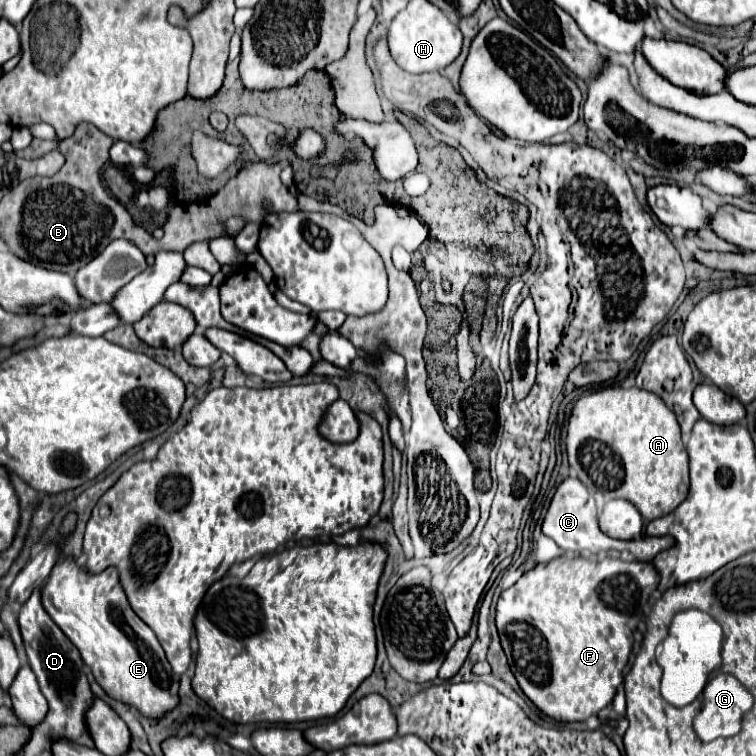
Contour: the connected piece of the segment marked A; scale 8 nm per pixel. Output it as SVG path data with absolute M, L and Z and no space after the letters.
M609 386L579 398L569 418L567 454L573 472L589 488L591 494L601 492L607 498L623 498L635 504L647 522L673 512L687 498L689 456L681 442L681 428L675 414L657 394L639 388L623 390L619 386Z

